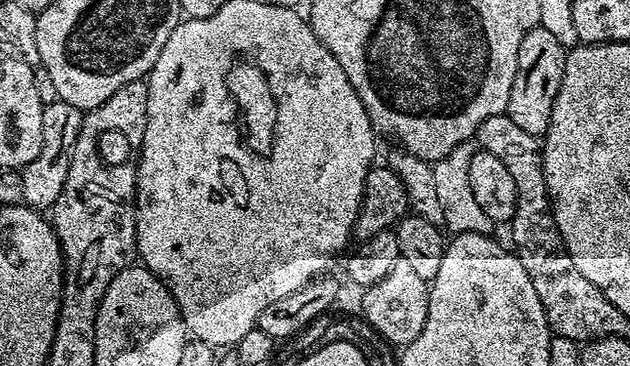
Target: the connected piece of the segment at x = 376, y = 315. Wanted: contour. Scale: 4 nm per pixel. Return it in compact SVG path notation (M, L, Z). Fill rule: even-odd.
M399 261L390 267L386 279L378 279L378 283L367 286L364 293L363 320L384 338L389 346L403 347L408 345L426 327L426 311L428 310L429 282L424 281L410 268L410 263Z

